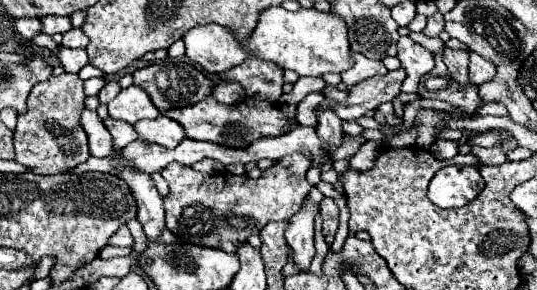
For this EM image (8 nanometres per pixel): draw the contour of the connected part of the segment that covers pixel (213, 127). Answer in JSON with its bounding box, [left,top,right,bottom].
[161,95,287,147]

